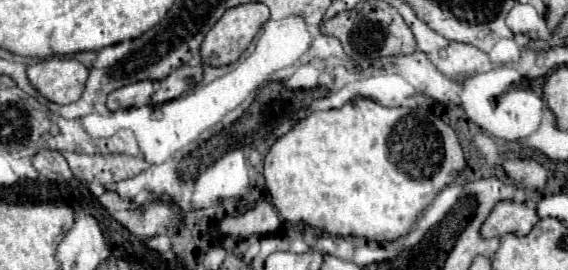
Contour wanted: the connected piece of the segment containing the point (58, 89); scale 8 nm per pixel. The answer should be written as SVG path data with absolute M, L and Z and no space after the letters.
M48 58L28 66L26 76L30 84L54 104L72 104L80 98L88 68L74 58Z

